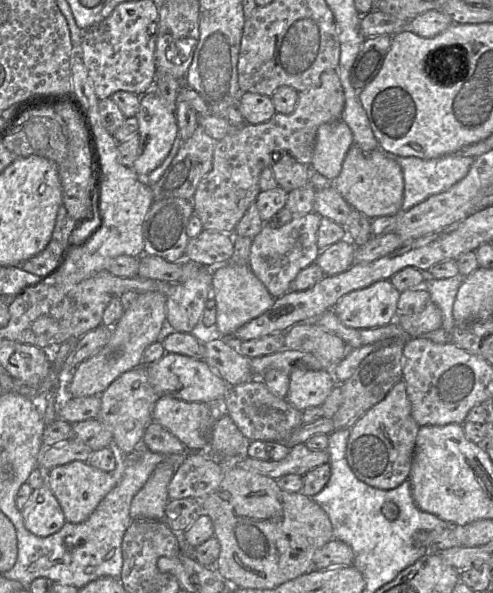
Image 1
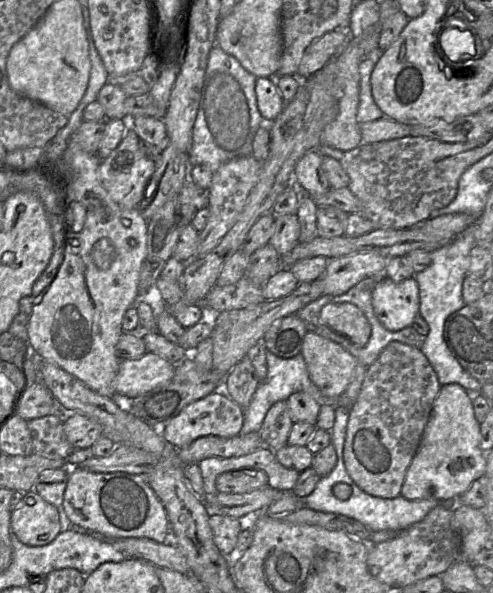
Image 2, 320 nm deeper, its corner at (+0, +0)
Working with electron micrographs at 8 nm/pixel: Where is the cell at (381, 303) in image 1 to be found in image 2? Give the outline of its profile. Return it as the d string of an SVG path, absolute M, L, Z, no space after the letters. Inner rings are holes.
M380 277L372 294L374 312L389 331L399 331L413 324L420 312L419 285L414 277L395 282Z

